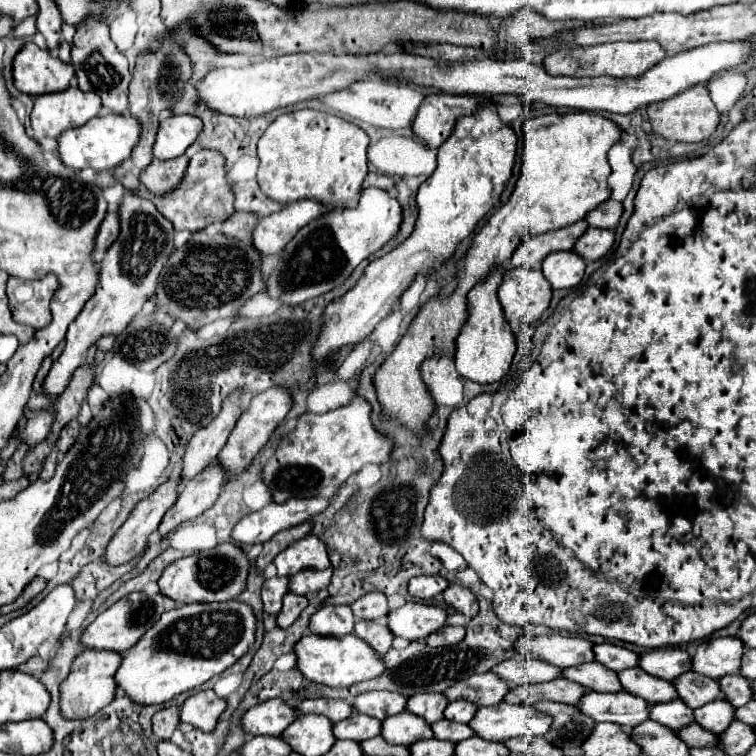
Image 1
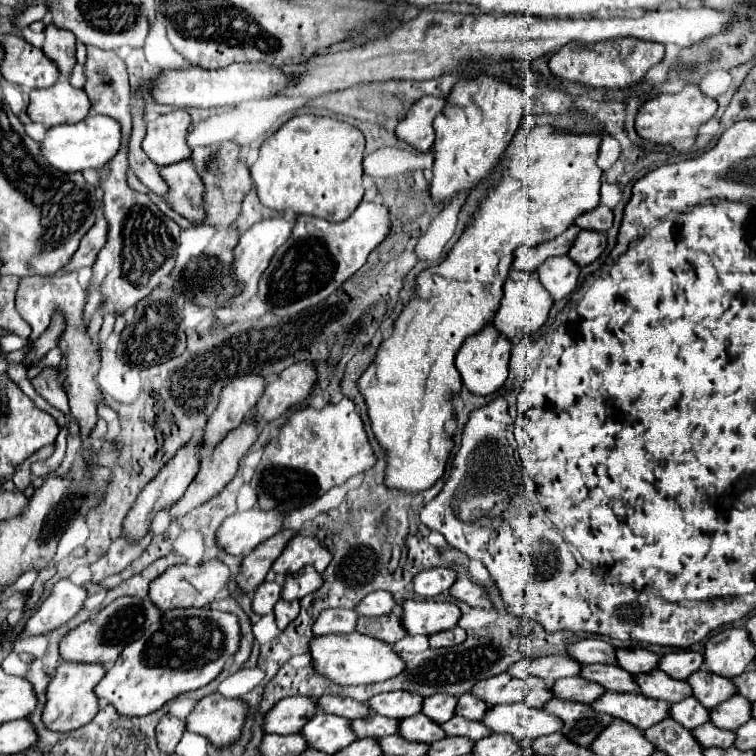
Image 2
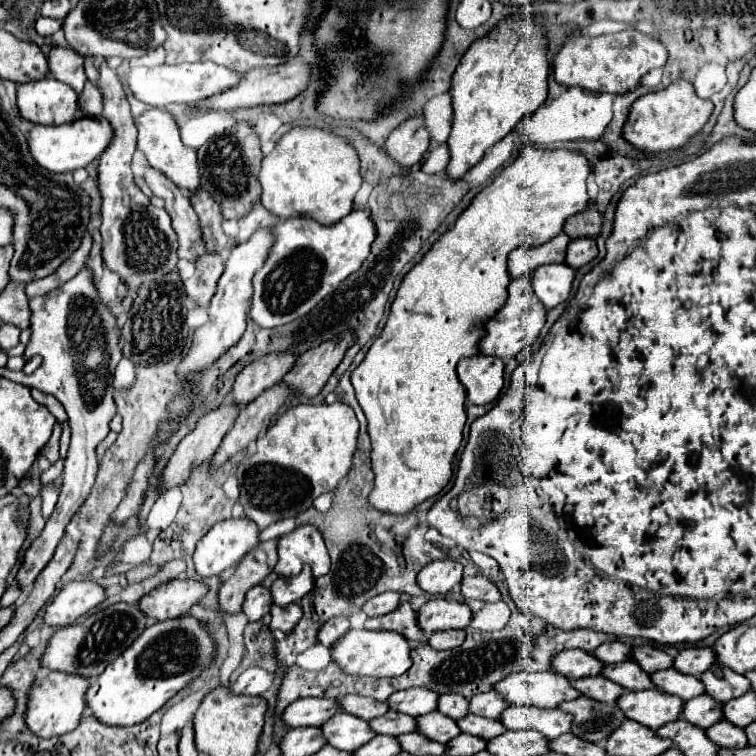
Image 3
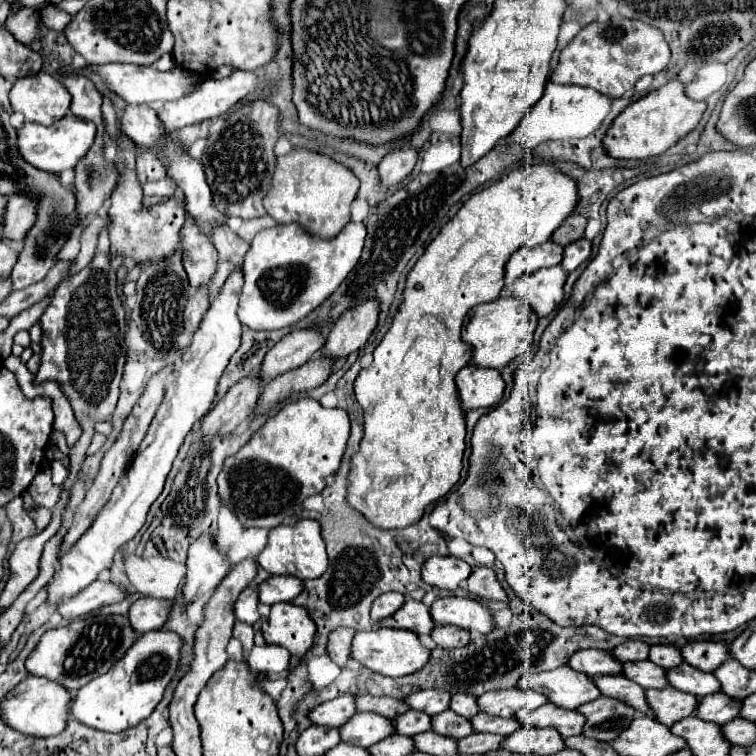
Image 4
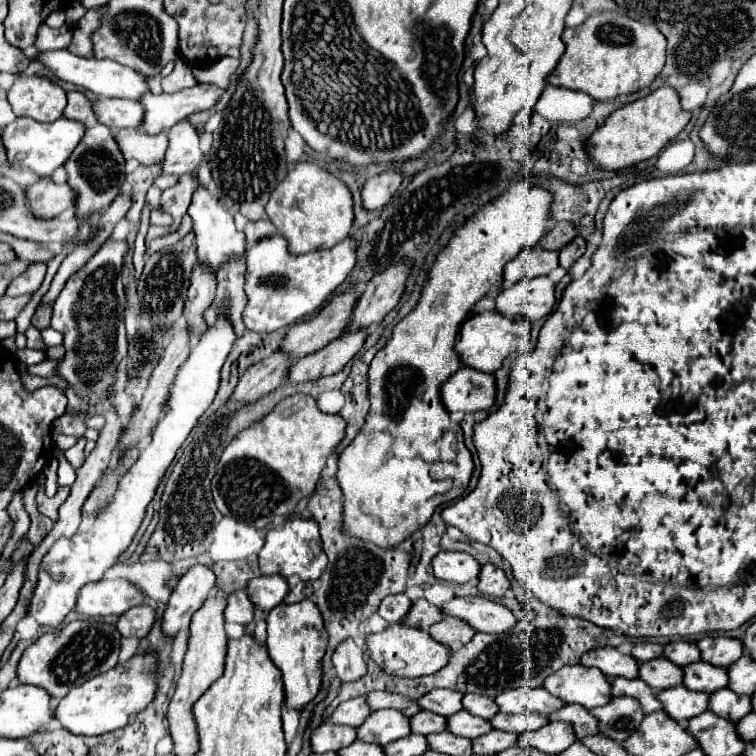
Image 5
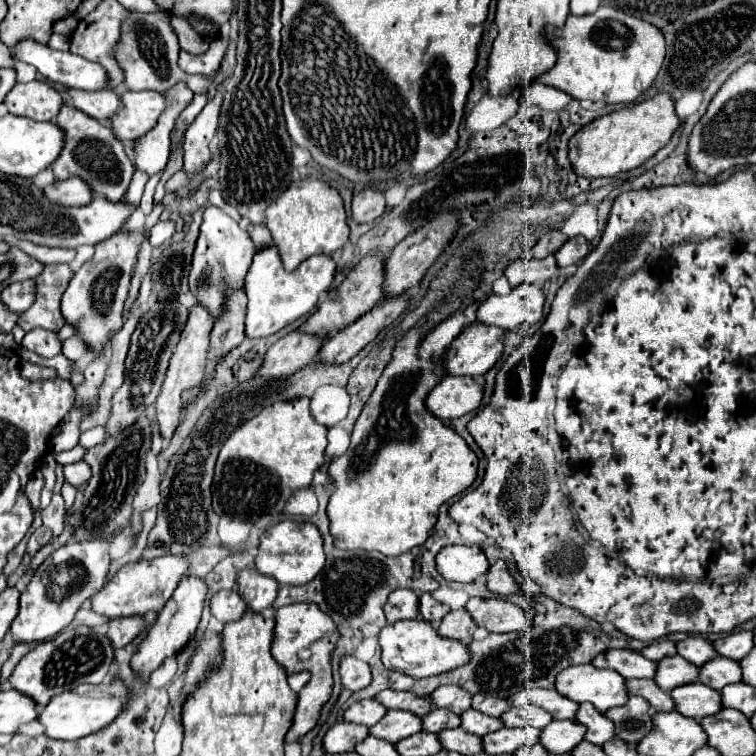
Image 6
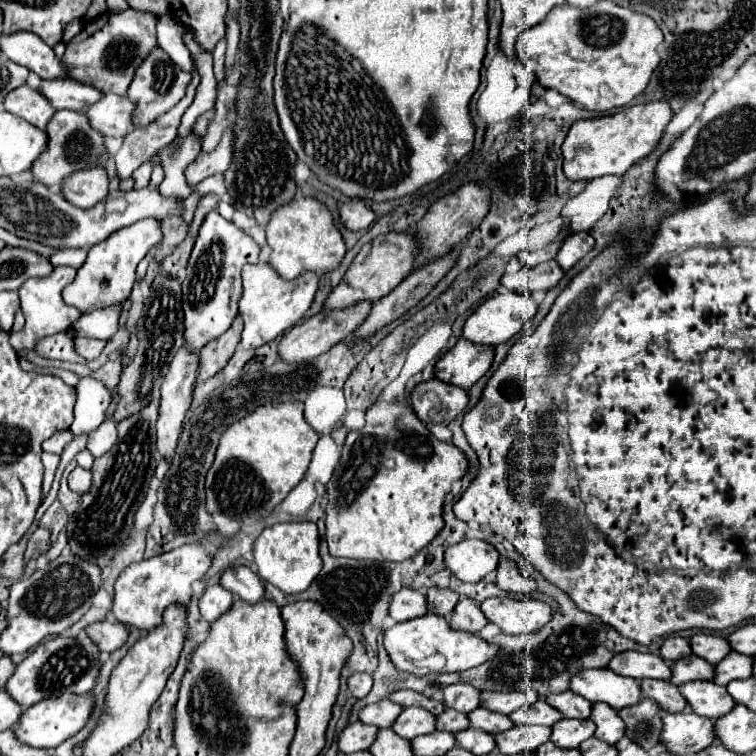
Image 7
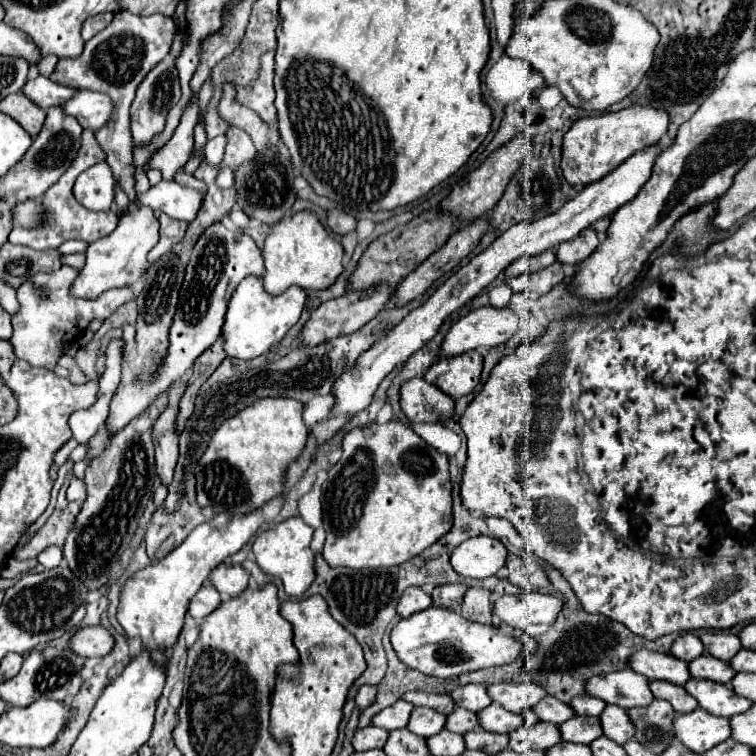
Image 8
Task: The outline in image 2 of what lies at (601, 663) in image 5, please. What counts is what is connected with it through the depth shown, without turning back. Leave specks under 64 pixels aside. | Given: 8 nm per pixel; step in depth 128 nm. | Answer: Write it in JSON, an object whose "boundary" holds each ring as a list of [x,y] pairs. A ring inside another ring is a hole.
{"boundary":[[[568,654],[534,658],[534,660],[524,658],[522,662],[516,662],[514,666],[510,666],[508,670],[508,674],[514,674],[516,678],[538,676],[538,678],[544,678],[546,682],[556,682],[558,678],[566,678],[566,676],[578,676],[580,672],[582,672],[582,664],[570,658]]]}

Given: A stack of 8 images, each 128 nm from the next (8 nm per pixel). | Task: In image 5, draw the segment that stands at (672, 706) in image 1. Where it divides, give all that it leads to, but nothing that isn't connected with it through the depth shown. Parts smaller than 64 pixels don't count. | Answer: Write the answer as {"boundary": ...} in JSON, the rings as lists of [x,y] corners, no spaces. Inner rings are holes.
{"boundary":[[[722,688],[714,694],[710,694],[710,710],[718,716],[738,722],[746,714],[752,712],[752,698],[746,694],[734,694],[732,690]]]}

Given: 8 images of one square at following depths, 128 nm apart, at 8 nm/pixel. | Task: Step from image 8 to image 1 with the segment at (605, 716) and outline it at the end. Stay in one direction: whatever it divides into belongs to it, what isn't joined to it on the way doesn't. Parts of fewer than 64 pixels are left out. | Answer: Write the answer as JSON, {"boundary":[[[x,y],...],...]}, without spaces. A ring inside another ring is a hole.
{"boundary":[[[500,702],[498,706],[478,708],[478,712],[474,714],[474,720],[470,720],[470,726],[484,740],[504,742],[504,740],[514,738],[514,736],[544,736],[544,734],[548,734],[550,726],[552,726],[552,718],[548,714],[534,710],[532,706],[526,706],[526,704]]]}

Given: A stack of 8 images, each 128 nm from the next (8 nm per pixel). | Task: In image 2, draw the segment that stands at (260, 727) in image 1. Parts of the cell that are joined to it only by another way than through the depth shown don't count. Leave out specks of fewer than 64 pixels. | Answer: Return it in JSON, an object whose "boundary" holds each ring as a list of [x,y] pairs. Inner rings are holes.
{"boundary":[[[306,696],[284,698],[278,702],[270,714],[266,714],[264,730],[270,734],[294,734],[300,732],[306,720],[318,712],[318,702]]]}

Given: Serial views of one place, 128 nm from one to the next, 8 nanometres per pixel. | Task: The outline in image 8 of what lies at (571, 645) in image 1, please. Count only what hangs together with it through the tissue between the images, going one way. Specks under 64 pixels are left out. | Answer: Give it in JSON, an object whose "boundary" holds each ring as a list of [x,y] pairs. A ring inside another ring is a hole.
{"boundary":[[[686,632],[686,634],[680,634],[676,638],[676,642],[672,644],[670,654],[680,658],[680,660],[684,660],[684,662],[692,662],[694,658],[704,654],[704,644],[696,634],[688,634]]]}

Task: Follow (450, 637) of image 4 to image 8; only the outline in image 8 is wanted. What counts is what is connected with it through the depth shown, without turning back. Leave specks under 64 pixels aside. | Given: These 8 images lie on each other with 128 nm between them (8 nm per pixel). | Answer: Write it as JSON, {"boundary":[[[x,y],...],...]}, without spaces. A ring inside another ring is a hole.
{"boundary":[[[468,588],[460,612],[470,622],[490,624],[492,610],[494,610],[494,602],[492,602],[492,592],[490,590],[486,590],[486,588]]]}

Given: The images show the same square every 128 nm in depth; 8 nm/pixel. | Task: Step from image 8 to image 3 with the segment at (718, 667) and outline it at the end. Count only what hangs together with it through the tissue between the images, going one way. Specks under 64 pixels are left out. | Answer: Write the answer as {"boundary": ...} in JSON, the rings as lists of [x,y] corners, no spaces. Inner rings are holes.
{"boundary":[[[634,660],[622,662],[618,666],[606,666],[602,670],[602,676],[610,678],[612,682],[618,682],[620,686],[626,686],[628,690],[648,690],[648,688],[656,688],[656,684],[652,682],[650,674],[646,674]]]}

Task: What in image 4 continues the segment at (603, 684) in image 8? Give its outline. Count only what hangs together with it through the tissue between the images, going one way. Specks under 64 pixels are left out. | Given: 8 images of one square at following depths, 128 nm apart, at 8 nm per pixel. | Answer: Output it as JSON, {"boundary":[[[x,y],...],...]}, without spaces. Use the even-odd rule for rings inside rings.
{"boundary":[[[560,666],[542,674],[526,674],[526,678],[518,682],[518,686],[524,690],[542,692],[552,704],[570,710],[576,710],[600,696],[594,680],[588,674],[572,670],[570,666]]]}

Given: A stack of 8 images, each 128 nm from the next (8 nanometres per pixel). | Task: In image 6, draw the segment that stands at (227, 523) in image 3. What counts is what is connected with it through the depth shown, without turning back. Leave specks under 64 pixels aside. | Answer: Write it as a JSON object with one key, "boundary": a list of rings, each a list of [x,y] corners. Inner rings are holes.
{"boundary":[[[188,576],[178,584],[178,588],[174,590],[170,602],[166,602],[166,606],[158,614],[154,626],[148,630],[146,638],[138,644],[138,648],[136,648],[136,652],[134,652],[132,660],[130,660],[130,668],[132,668],[132,672],[136,674],[136,678],[140,682],[148,682],[152,672],[158,670],[164,664],[166,658],[176,656],[192,640],[192,636],[194,636],[194,632],[198,628],[198,622],[200,622],[202,608],[204,608],[206,590],[208,590],[208,586],[204,584],[204,580],[194,578],[194,576]]]}

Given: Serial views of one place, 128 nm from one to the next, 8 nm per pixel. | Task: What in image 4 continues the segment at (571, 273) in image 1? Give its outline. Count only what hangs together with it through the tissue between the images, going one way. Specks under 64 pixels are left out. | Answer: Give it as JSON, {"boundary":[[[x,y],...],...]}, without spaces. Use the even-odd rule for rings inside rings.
{"boundary":[[[554,266],[522,276],[512,284],[510,294],[526,300],[542,318],[548,316],[562,302],[564,282],[566,282],[566,272],[560,266]]]}

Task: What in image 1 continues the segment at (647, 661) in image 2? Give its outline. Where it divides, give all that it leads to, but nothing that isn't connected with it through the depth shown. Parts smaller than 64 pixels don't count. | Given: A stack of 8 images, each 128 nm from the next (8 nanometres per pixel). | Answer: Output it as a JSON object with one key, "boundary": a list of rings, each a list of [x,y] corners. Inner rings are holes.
{"boundary":[[[598,644],[594,646],[594,654],[596,654],[596,662],[604,664],[610,670],[626,670],[626,668],[634,668],[640,666],[640,654],[622,648],[622,646],[614,646],[614,644]]]}

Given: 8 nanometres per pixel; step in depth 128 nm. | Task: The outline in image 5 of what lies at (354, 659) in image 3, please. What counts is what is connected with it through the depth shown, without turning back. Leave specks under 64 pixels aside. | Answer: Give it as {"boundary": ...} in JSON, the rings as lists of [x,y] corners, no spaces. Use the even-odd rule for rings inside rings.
{"boundary":[[[392,624],[380,634],[370,634],[366,638],[366,642],[372,652],[370,656],[374,658],[374,662],[388,674],[402,676],[402,678],[420,678],[420,676],[434,674],[440,668],[444,668],[452,656],[452,650],[448,646],[432,640],[432,636],[428,632],[424,632],[422,628],[404,626],[404,624]]]}

